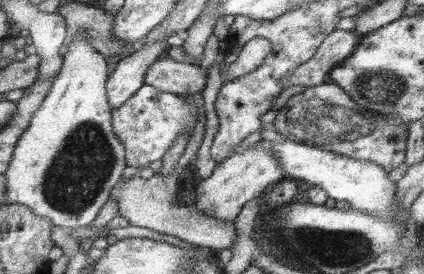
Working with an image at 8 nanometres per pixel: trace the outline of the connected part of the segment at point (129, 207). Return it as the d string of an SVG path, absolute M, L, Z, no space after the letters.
M196 92L192 100L199 106L199 121L194 126L194 133L188 138L185 152L181 155L175 165L175 171L167 177L155 174L149 179L141 178L139 175L133 178L123 179L112 190L112 199L117 202L118 215L127 218L129 225L143 226L153 232L177 236L185 242L191 242L195 246L203 247L205 250L213 250L218 253L222 249L231 248L236 239L236 226L233 222L217 220L213 216L205 216L195 206L185 205L177 195L177 179L186 170L187 164L194 164L198 155L199 145L202 143L205 127L206 114L203 106L202 94Z

